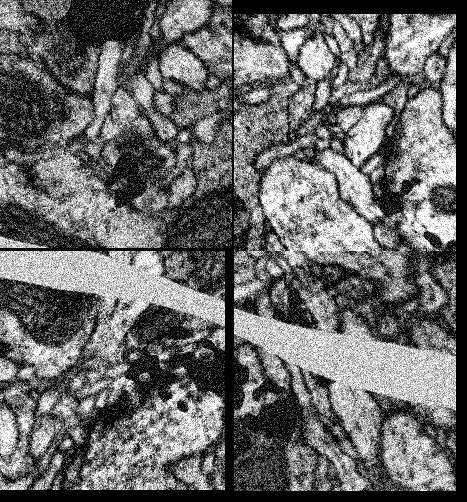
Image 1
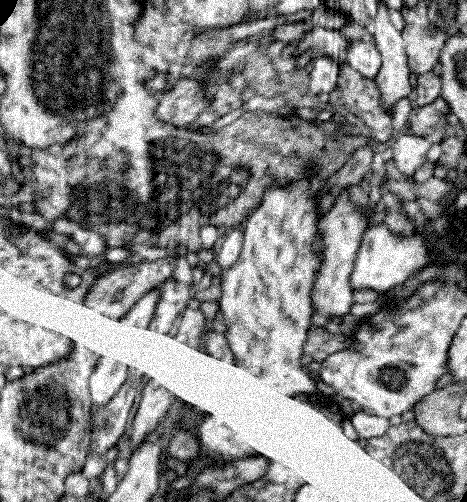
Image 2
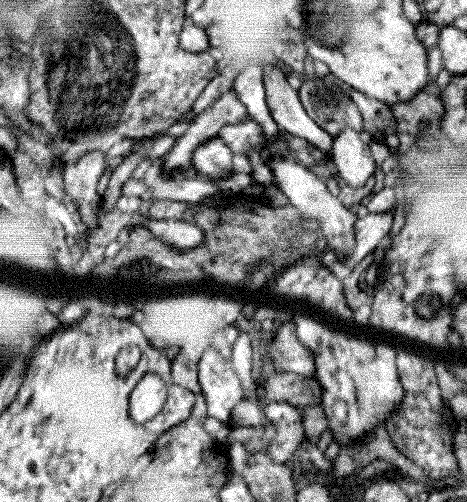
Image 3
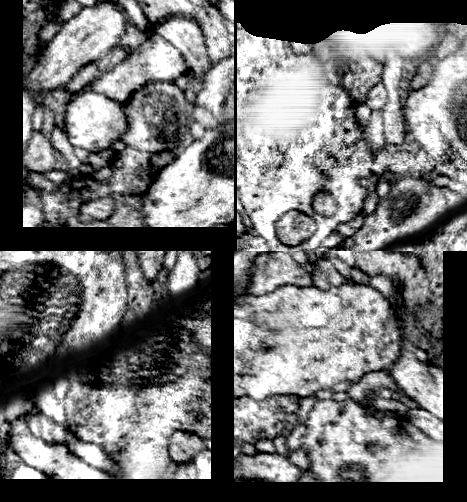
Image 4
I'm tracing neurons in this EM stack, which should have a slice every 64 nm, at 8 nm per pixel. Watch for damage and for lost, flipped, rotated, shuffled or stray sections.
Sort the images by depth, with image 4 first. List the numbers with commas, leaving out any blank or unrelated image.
4, 3, 2, 1

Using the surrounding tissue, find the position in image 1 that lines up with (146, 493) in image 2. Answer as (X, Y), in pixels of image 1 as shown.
(375, 417)

